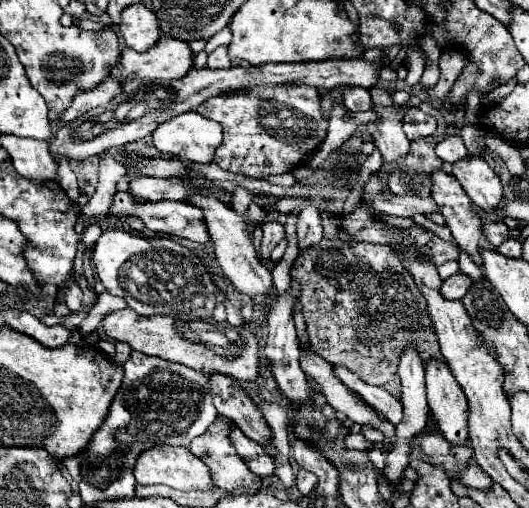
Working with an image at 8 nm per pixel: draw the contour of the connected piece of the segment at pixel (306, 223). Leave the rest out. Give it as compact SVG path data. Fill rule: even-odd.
M306 206L298 214L298 246L300 250L318 244L322 240L322 222L320 222L320 212L316 206Z

